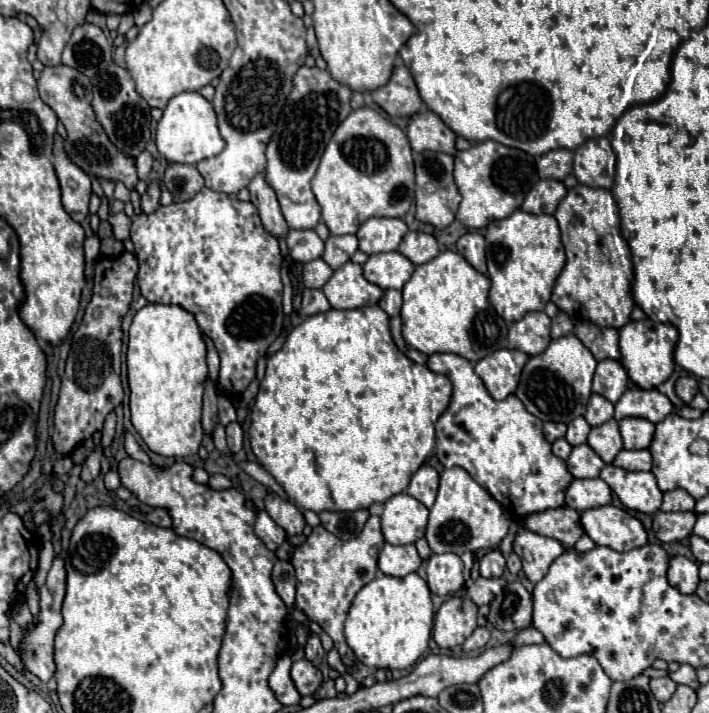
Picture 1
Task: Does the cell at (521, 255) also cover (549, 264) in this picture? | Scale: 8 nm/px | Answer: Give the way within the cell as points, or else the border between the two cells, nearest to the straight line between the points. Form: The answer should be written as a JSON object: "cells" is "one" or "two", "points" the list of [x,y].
{"cells":"one","points":[[535,258]]}

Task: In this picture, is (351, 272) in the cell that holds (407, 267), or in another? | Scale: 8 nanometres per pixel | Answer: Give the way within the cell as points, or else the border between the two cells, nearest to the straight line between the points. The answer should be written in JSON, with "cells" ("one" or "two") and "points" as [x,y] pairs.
{"cells":"two","points":[[363,266],[364,277],[368,281],[370,281],[370,283],[374,283],[374,285],[378,285],[378,287],[381,287],[385,290]]}

